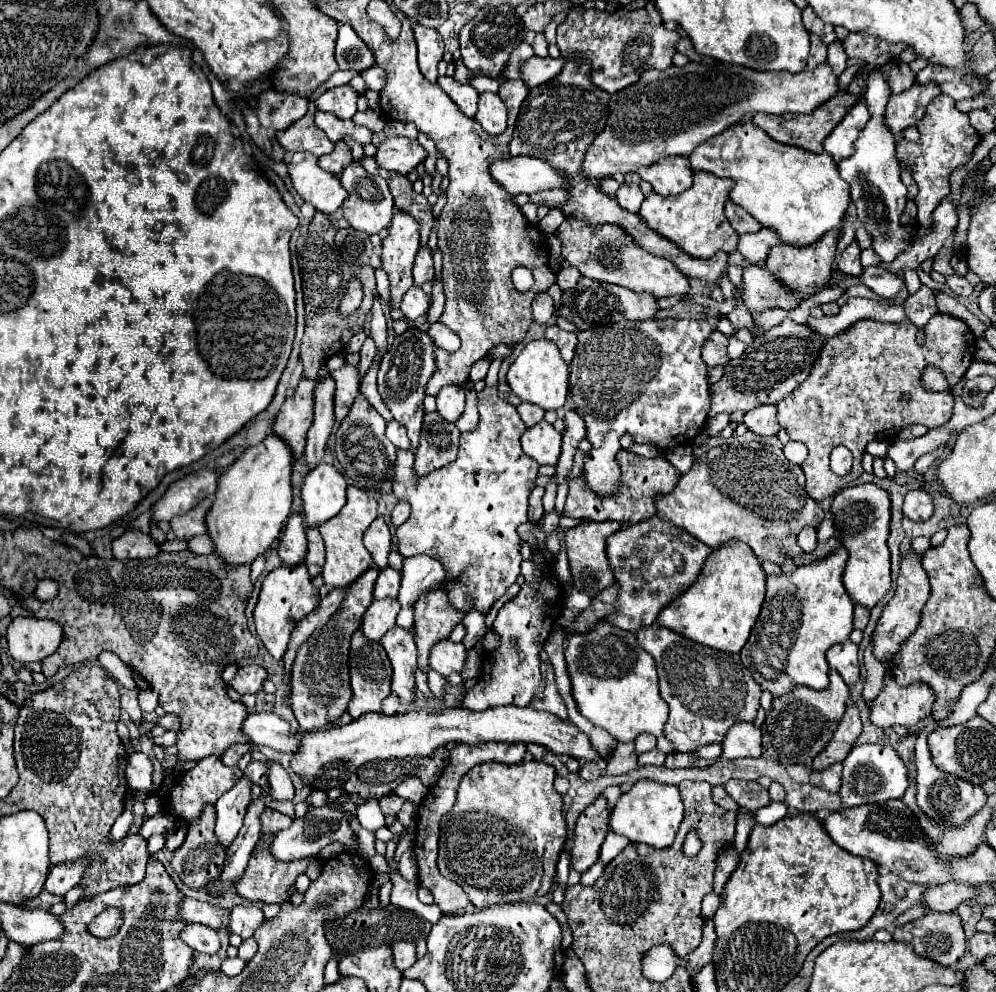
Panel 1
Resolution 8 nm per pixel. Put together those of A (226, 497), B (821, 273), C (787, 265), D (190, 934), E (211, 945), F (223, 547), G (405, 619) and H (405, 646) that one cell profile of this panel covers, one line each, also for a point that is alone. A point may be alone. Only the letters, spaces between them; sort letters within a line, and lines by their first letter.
A F
B C
D E
G
H

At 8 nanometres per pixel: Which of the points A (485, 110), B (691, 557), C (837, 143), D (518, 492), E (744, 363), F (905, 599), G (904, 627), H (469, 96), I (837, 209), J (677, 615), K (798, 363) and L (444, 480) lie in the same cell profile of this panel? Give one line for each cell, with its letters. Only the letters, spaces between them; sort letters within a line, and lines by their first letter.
A
B
C
D L
E K
F G
H
I
J

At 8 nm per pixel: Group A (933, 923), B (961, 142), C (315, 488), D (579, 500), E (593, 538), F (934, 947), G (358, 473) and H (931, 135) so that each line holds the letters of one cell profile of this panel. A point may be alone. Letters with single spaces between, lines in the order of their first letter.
A F
B H
C
D
E
G

